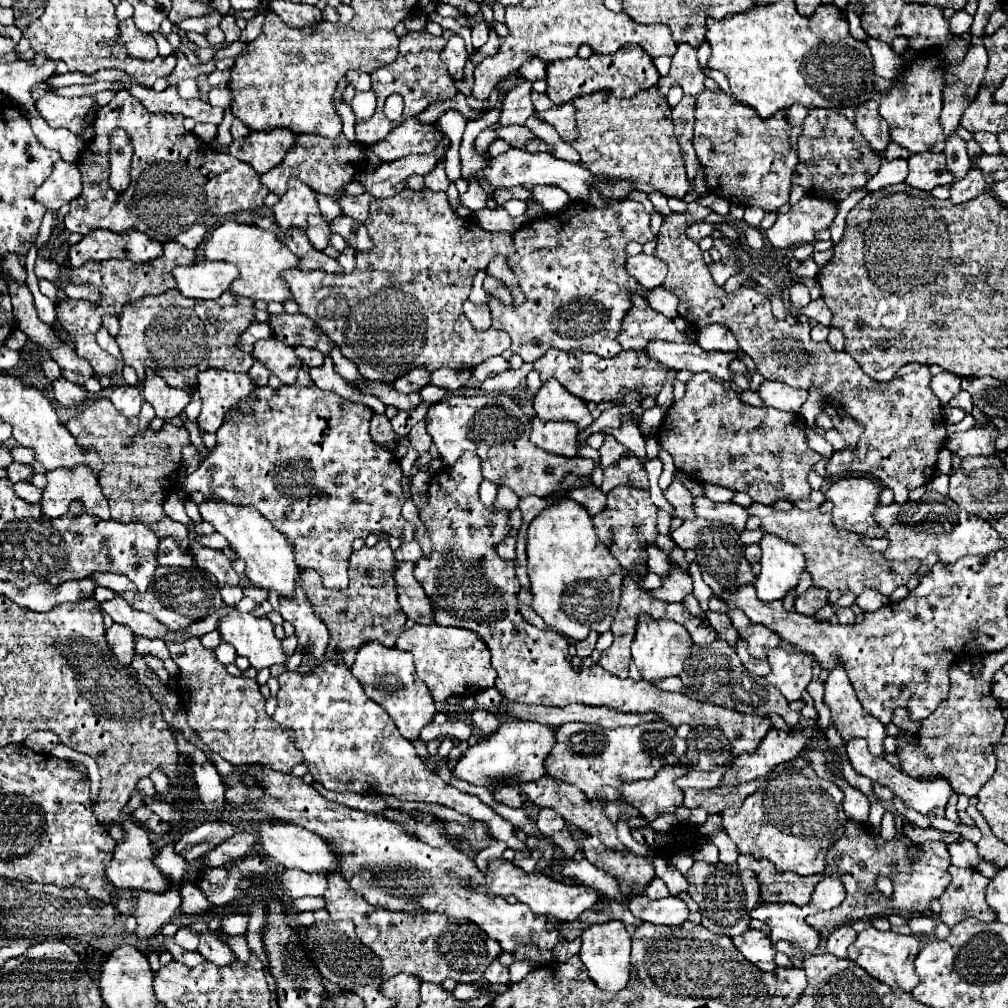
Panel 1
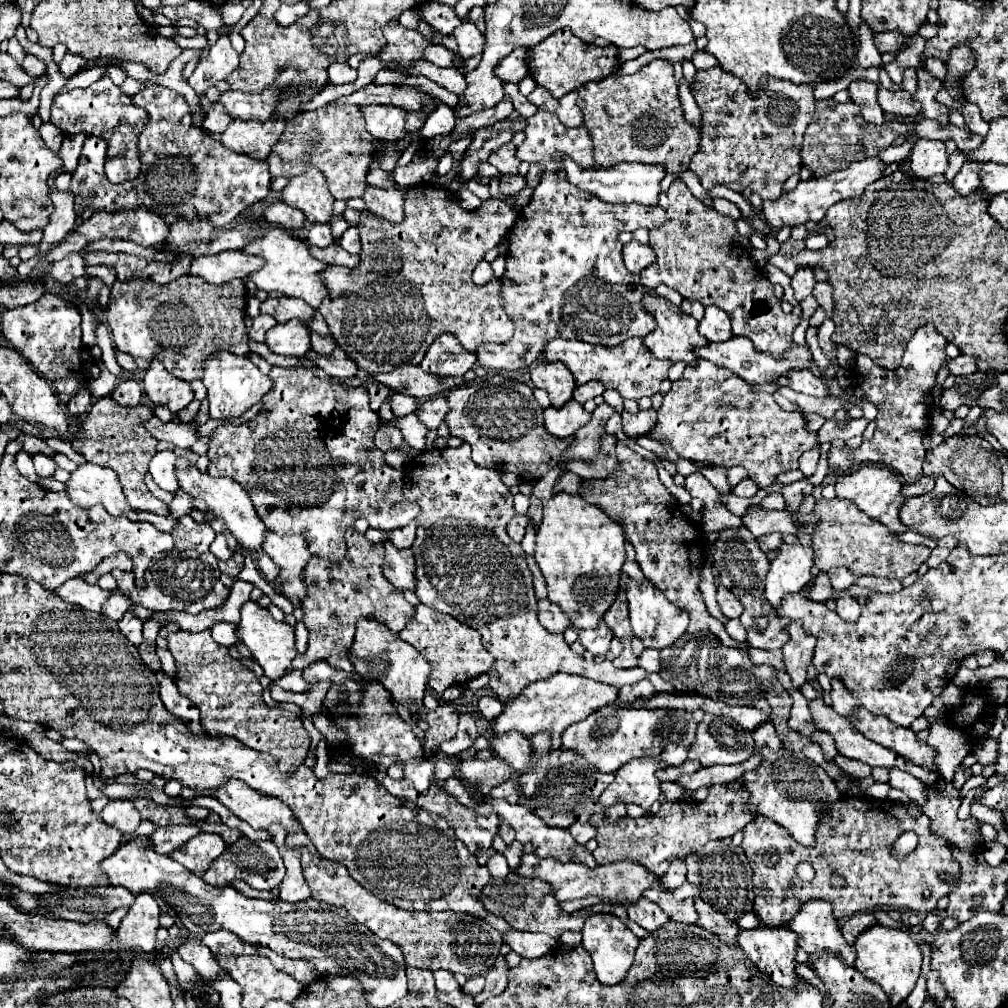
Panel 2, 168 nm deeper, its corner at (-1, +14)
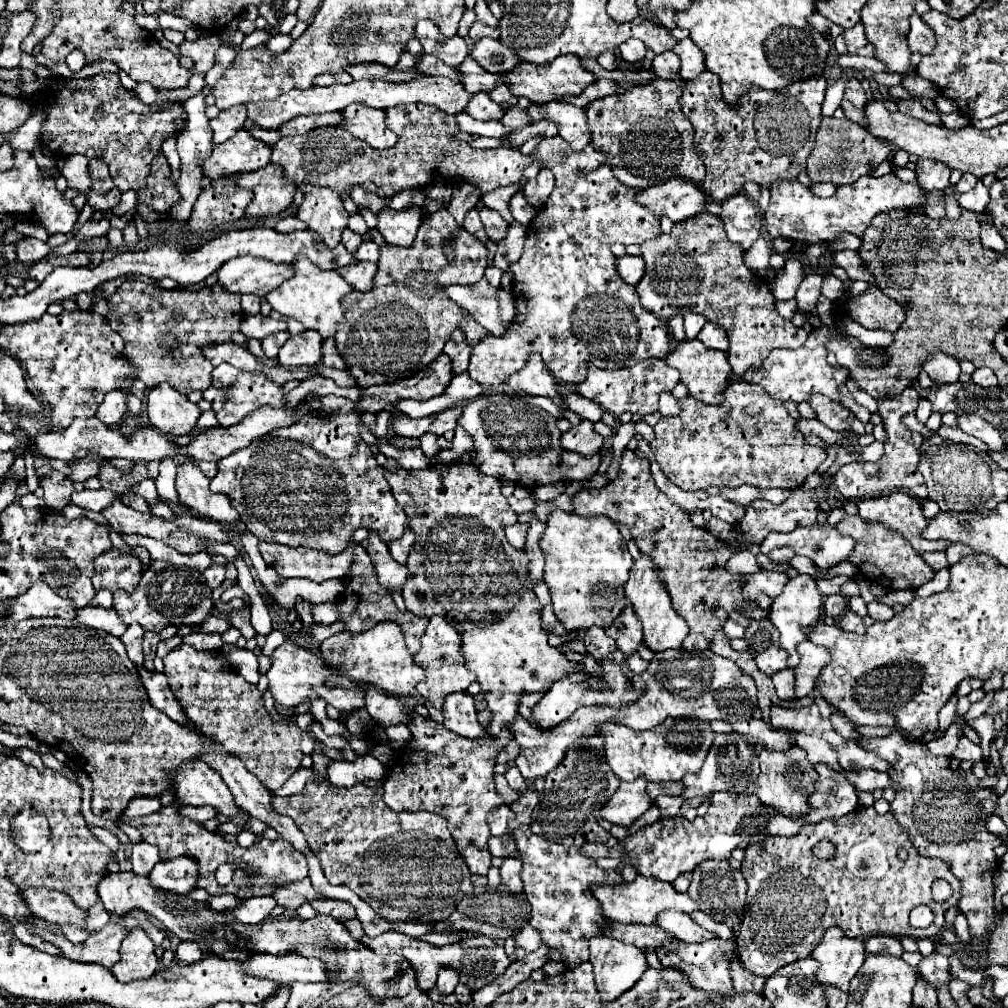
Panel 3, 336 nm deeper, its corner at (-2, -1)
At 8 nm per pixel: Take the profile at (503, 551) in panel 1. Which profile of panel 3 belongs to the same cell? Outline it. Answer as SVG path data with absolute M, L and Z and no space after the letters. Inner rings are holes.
M515 523L515 525L511 525L511 527L505 529L505 537L507 537L507 541L509 541L515 549L523 549L523 547L525 547L527 529L529 529L527 523Z

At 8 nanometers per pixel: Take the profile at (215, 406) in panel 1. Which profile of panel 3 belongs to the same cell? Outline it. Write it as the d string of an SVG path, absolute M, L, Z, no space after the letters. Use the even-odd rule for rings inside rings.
M221 365L213 371L211 385L203 391L203 399L211 403L211 409L215 411L221 427L231 427L239 423L243 417L247 417L251 411L263 407L263 405L273 405L273 407L283 407L287 401L283 387L273 383L263 371L243 371L235 369L231 365Z

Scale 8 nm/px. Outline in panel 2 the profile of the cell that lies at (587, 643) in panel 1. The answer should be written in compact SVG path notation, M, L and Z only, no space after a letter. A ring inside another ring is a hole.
M604 620L598 622L598 626L594 630L580 630L578 632L578 642L592 654L592 656L600 656L608 650L608 644L612 640L612 630L606 626Z

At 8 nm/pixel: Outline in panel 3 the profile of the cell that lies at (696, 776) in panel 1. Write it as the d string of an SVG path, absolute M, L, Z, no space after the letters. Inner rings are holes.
M649 783L647 785L647 795L655 799L657 795L681 795L681 783Z

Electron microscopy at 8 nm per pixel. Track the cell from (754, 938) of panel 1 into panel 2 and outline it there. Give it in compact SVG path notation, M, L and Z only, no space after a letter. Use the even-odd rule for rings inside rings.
M760 926L752 930L742 928L736 936L744 954L758 966L758 970L768 974L772 982L786 988L794 988L796 984L796 938L798 936L794 936L794 932L786 926Z

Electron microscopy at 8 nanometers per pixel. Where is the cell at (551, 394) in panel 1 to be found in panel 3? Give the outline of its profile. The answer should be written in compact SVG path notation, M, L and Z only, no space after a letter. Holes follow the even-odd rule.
M531 355L531 359L527 359L525 367L507 379L507 385L515 393L551 397L559 407L565 409L565 418L570 421L573 427L582 420L577 414L567 411L567 407L563 405L561 397L555 391L555 377L547 371L547 367L543 367L543 359L539 359L539 355Z

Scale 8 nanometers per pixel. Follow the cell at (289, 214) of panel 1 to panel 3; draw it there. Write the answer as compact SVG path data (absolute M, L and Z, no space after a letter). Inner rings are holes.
M315 187L305 195L297 217L309 225L311 231L319 233L329 249L341 243L341 233L347 227L347 211L339 199L339 193L327 187Z

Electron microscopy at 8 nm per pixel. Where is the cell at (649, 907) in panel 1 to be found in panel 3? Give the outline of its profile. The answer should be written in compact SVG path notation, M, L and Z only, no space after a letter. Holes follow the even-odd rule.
M681 911L659 913L657 925L661 925L665 931L669 931L671 935L675 935L679 941L685 941L685 943L703 943L717 937L715 933L699 927L687 913L681 913Z

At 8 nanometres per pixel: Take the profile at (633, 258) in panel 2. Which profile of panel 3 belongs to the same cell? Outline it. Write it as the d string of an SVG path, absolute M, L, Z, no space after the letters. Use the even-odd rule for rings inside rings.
M625 255L625 257L617 259L615 267L617 267L617 271L619 271L619 277L621 277L627 285L637 285L639 279L643 277L643 271L645 271L645 269L643 269L643 267L645 267L643 259L641 259L641 257L631 257L631 255Z

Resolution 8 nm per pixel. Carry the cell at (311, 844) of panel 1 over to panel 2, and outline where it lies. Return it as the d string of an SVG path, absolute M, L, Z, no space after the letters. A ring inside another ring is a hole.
M230 780L224 788L218 788L214 798L230 808L238 818L246 820L252 828L268 830L272 824L280 824L290 834L296 826L300 826L298 818L286 804L282 804L282 800L254 792L240 780Z

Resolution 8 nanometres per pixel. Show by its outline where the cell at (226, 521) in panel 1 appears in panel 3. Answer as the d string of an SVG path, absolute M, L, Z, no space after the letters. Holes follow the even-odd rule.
M187 461L177 465L175 489L177 489L179 501L185 507L189 507L195 515L203 515L209 521L227 523L227 525L239 521L239 513L231 505L229 497L211 493L209 477L201 473L197 463Z

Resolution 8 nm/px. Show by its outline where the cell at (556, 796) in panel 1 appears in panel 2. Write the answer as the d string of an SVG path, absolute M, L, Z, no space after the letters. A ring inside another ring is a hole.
M488 726L488 736L492 740L492 748L496 750L496 754L506 760L518 774L526 772L530 768L530 760L532 760L532 746L526 738L522 738L516 732L508 732L504 736L496 736L492 738L492 728ZM518 736L518 740L516 740Z

